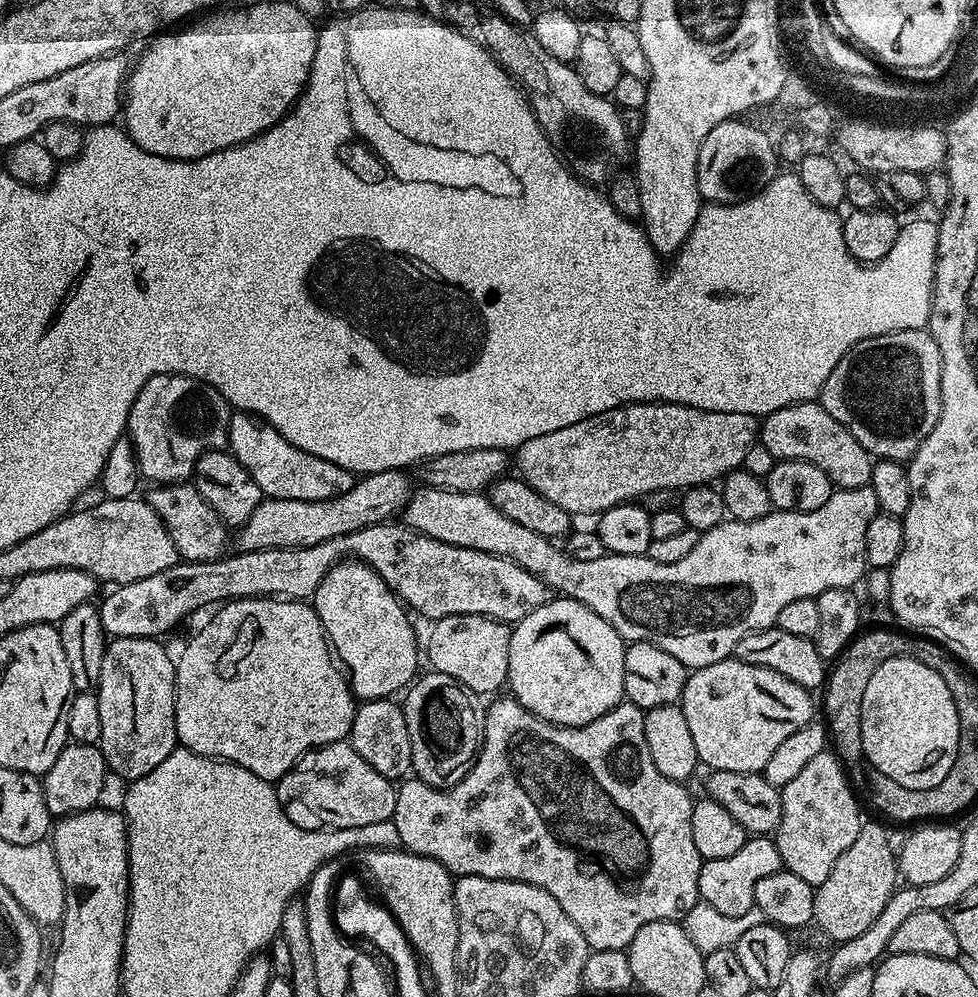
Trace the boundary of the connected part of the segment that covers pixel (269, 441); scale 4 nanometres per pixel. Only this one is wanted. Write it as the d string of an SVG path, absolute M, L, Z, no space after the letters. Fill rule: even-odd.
M233 411L228 427L227 451L258 482L261 493L269 500L293 500L294 502L322 502L346 494L356 484L357 477L326 458L306 454L298 450L274 426L270 426L251 412Z

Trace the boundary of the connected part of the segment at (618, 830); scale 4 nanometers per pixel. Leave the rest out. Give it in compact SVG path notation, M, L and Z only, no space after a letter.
M504 695L496 698L501 700L487 705L484 714L484 739L480 741L480 751L472 761L468 773L454 787L432 788L426 782L415 778L399 781L391 820L394 826L398 826L401 845L416 856L434 858L434 862L441 864L456 878L481 876L495 880L513 880L546 890L546 894L550 894L554 902L558 902L558 906L566 910L566 918L570 918L570 922L574 922L574 926L582 930L582 938L586 938L589 949L598 952L627 949L634 934L638 934L638 930L642 930L642 926L650 922L679 921L700 900L698 874L702 861L698 849L694 847L694 833L690 830L694 796L684 789L687 787L681 781L671 780L658 774L658 766L654 766L654 758L650 758L650 749L646 746L645 709L621 702L618 706L614 706L614 710L602 714L602 718L586 722L586 726L563 728L560 724L539 720L511 695Z

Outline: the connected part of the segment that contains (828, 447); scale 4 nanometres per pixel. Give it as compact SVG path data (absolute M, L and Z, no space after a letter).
M801 402L771 409L759 425L758 440L770 450L770 454L774 454L776 461L801 460L818 466L837 489L866 488L872 483L874 457L846 426L842 426L842 422L830 418L819 402Z

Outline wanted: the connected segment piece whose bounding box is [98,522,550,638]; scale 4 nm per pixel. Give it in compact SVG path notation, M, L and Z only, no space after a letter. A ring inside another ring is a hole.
M400 522L371 524L369 528L305 548L267 548L235 555L201 564L178 562L162 570L162 574L150 574L150 578L113 587L109 591L112 593L98 604L105 637L164 638L191 612L207 604L216 606L245 596L307 601L330 569L349 558L373 568L413 613L425 616L428 622L454 614L478 614L514 626L550 599L550 589L534 578L530 570L522 570L522 566L495 554L438 542Z

